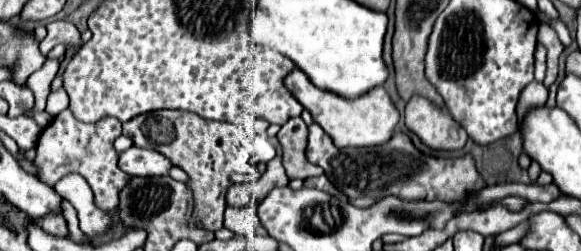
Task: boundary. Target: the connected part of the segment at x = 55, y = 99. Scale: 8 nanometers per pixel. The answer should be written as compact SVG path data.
M61 88L61 94L53 94L50 93L50 97L48 97L48 103L46 103L46 111L50 113L52 117L55 117L66 109L69 104L69 98L66 91Z

